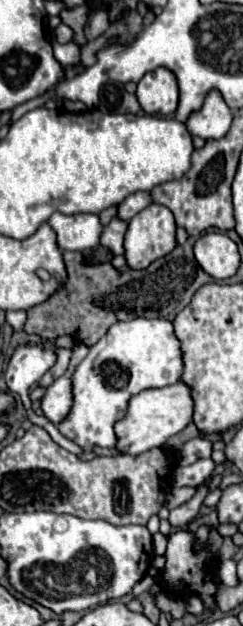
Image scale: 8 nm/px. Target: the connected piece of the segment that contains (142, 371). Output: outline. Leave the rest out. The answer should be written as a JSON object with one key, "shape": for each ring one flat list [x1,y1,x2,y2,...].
{"shape":[[134,318,128,322,118,322,78,364,72,376,74,406,68,420,58,424,58,430,84,450,92,450,92,446,110,448,116,444,112,426,124,416,130,396,146,388,176,384,180,374,182,352,180,342,174,336,172,322,164,318]]}

